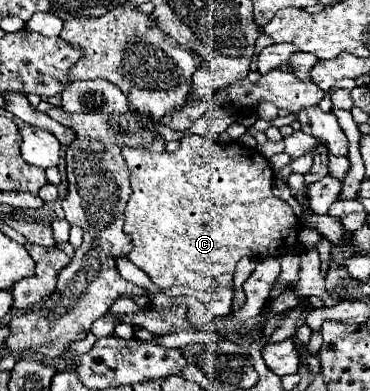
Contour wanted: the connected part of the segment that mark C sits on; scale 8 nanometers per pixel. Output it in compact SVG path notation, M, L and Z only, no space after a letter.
M186 135L180 141L180 147L172 153L154 153L154 151L148 151L144 147L122 147L122 157L124 157L126 167L130 171L130 185L132 185L132 195L130 195L130 201L128 201L126 211L124 211L124 231L126 231L126 235L130 235L130 241L132 241L132 251L128 253L128 259L136 267L140 267L152 279L152 283L156 287L168 289L168 287L178 285L178 287L188 287L192 291L204 291L204 287L206 289L234 287L234 267L242 257L266 259L268 255L278 257L278 255L286 255L286 253L290 253L290 255L296 253L296 247L300 245L300 241L298 241L300 221L298 221L298 217L294 215L292 207L286 201L272 195L274 171L268 165L268 159L258 149L250 149L250 147L244 147L244 145L238 145L238 143L222 145L222 143L204 139L200 135Z

